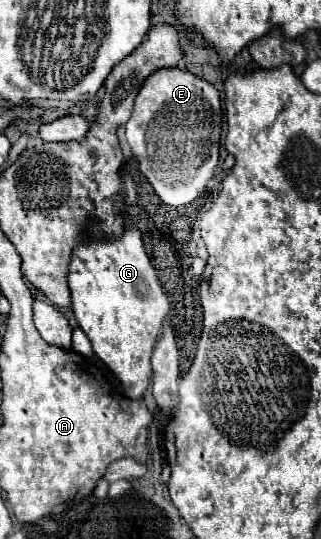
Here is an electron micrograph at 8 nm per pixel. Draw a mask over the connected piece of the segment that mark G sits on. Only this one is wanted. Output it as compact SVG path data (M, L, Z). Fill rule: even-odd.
M125 231L117 241L87 241L75 247L69 265L71 307L79 327L89 337L95 355L111 371L127 399L143 399L151 379L151 353L161 335L161 323L169 311L167 295L157 279L157 273L143 249L139 231Z

